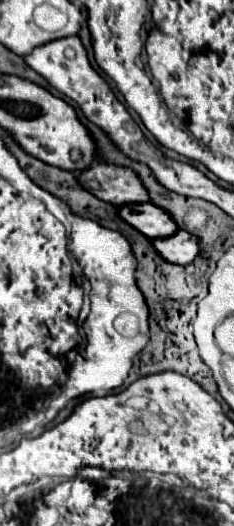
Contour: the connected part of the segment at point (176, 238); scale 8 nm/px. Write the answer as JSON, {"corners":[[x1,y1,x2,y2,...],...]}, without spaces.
{"corners":[[176,231,176,235,172,235,172,237,154,239,152,247,156,247,156,253,164,261,184,265,184,267,194,261,196,253,200,253,198,237,190,235,188,231]]}

